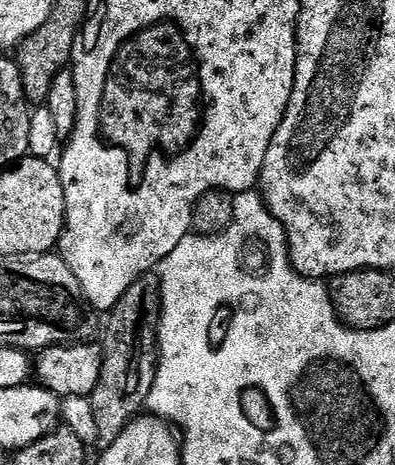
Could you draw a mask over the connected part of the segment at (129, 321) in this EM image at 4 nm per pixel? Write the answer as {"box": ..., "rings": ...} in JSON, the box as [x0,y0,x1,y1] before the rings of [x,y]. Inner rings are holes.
{"box":[88,278,160,443],"rings":[[[157,278],[138,279],[108,313],[106,336],[100,339],[102,368],[94,392],[88,396],[99,440],[109,443],[126,428],[146,404],[158,368],[156,328],[160,310]]]}

